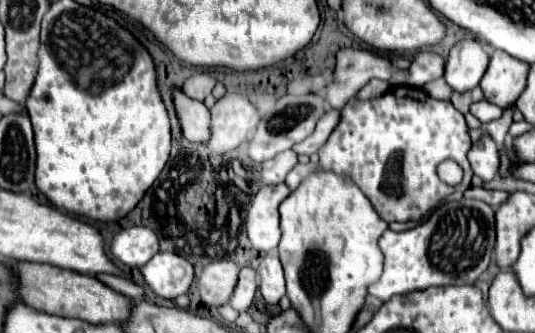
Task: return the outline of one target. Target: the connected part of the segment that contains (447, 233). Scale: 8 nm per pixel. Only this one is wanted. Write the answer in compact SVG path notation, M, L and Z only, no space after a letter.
M467 198L447 200L425 224L405 232L383 232L379 248L385 256L385 268L381 278L373 282L367 292L385 302L395 294L411 294L429 286L473 284L487 270L493 244L495 218L491 206Z

